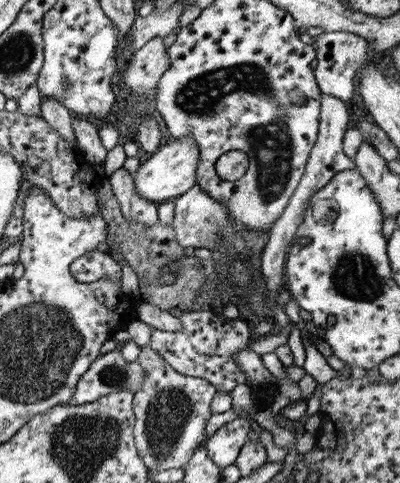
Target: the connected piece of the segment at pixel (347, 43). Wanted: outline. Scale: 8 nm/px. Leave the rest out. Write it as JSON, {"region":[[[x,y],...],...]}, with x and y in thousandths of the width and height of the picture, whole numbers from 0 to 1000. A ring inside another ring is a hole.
{"region":[[[813,64],[780,77],[793,83],[780,97],[793,106],[783,137],[798,186],[803,193],[853,205],[875,219],[885,207],[885,164],[898,157],[903,135],[930,106],[925,91],[908,77],[868,64]]]}

